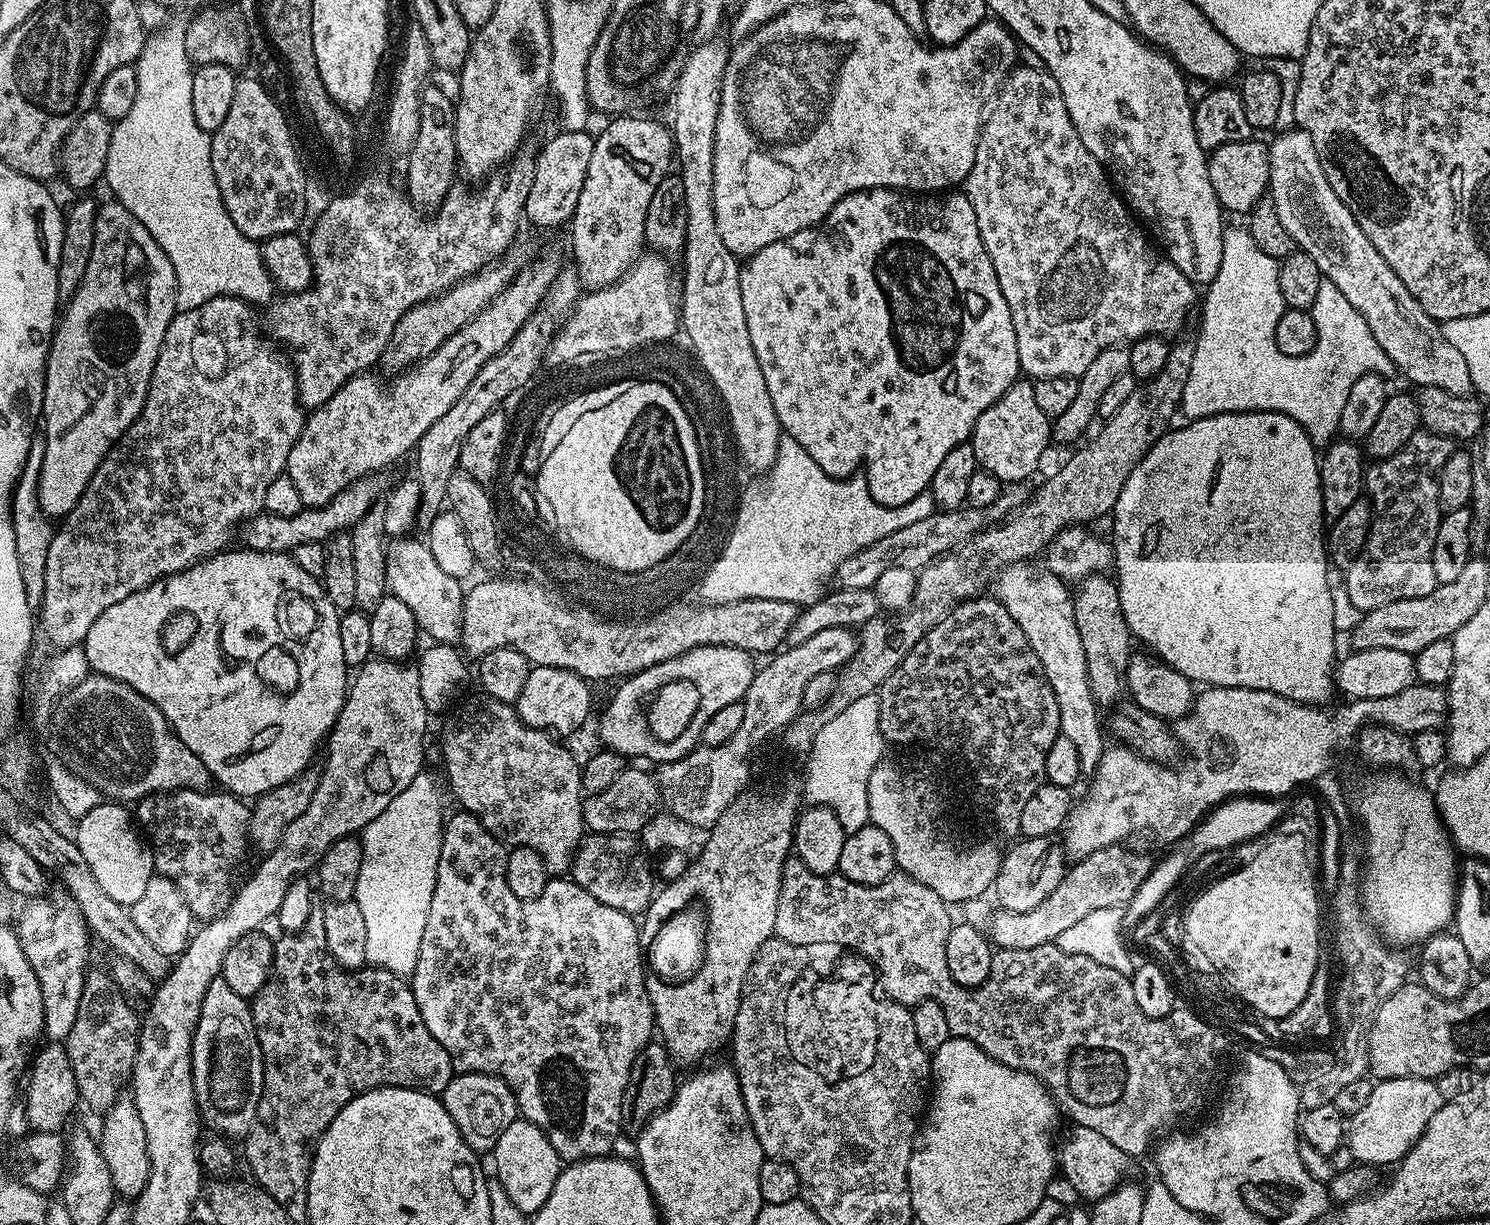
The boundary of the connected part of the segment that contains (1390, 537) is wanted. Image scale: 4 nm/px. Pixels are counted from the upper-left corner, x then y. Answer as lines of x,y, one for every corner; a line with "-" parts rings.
1417,430
1394,454
1385,460
1375,461
1367,469
1364,486
1367,499
1372,505
1372,525
1366,538
1366,546
1358,554
1354,563
1346,569
1346,583
1350,602
1358,606
1363,614
1378,606
1386,606
1386,602
1398,602
1410,598
1422,598
1422,594
1430,594
1436,589
1434,574
1434,538
1438,538
1438,526
1442,509
1438,498
1438,482
1442,474
1442,466
1454,451
1454,442
1442,434
1434,434
1427,430

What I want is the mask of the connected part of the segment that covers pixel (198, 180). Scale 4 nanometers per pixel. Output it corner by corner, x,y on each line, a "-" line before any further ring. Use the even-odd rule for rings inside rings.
165,23
163,28
153,31
145,39
144,49
140,52
140,57
134,62
136,77
138,78
138,94
134,94
134,106
130,106
126,118
117,120
112,125
110,154
106,154
103,183
105,185
108,183
109,190
116,195
113,196
115,203
126,206
126,210
130,210
130,214
134,214
134,218
138,218
138,222
142,222
142,226
146,226
146,230
150,230
150,238
154,238
154,242
158,242
158,246
164,251
166,258
170,258
170,266
174,266
174,274
176,275
176,306
179,311
194,310
194,306
202,306
202,302
210,302
210,298
218,298
219,296
238,296
253,306
267,306
272,303
277,295
276,283
272,281
266,270
264,259
260,253
260,244
246,238
246,234
242,234
242,230
238,230
238,226
234,226
234,218
230,218
230,214
226,214
226,206
222,202
222,194
218,190
218,182
214,178
214,170
212,169
211,135
194,122
194,110
190,102
190,90
194,86
194,78
192,77
194,65
186,54
186,46
184,45
185,25
172,23

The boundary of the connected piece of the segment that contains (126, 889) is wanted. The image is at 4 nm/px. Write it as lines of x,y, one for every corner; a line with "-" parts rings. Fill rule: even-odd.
101,802
94,806
90,814
79,817
77,824
80,825
74,831
74,839
86,862
92,864
94,878
102,882
102,890
106,890
114,902
131,906
145,892
154,874
154,865
151,847
142,839
134,823
133,813
124,808
127,807
120,802

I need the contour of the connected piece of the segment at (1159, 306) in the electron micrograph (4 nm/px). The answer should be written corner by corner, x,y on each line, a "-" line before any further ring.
1013,67
1008,73
1004,83
995,93
996,101
993,104
991,101
990,111
980,126
974,166
966,181
966,195
970,206
974,206
974,218
978,218
978,234
982,238
982,246
986,246
990,262
994,262
994,274
998,274
998,286
1002,286
1002,298
1006,298
1006,306
1010,306
1010,318
1014,322
1014,334
1018,338
1018,362
1021,373
1036,380
1055,376
1079,378
1086,370
1086,366
1090,366
1090,362
1094,362
1094,358
1098,358
1098,354
1110,346
1123,345
1125,341
1131,342
1143,336
1171,337
1171,332
1176,332
1183,326
1192,303
1195,300
1197,303
1198,292
1192,281
1186,278
1186,274
1178,270
1178,266
1171,264
1167,258
1162,258
1153,241
1146,235
1145,229
1138,223
1137,217
1118,195
1117,189
1104,167
1098,162
1098,158
1094,158
1094,154
1090,154
1090,150
1082,146
1082,138
1078,138
1074,122
1070,122
1070,114
1066,110
1062,90
1058,90
1058,82
1054,82
1052,75
1043,67
1020,67

